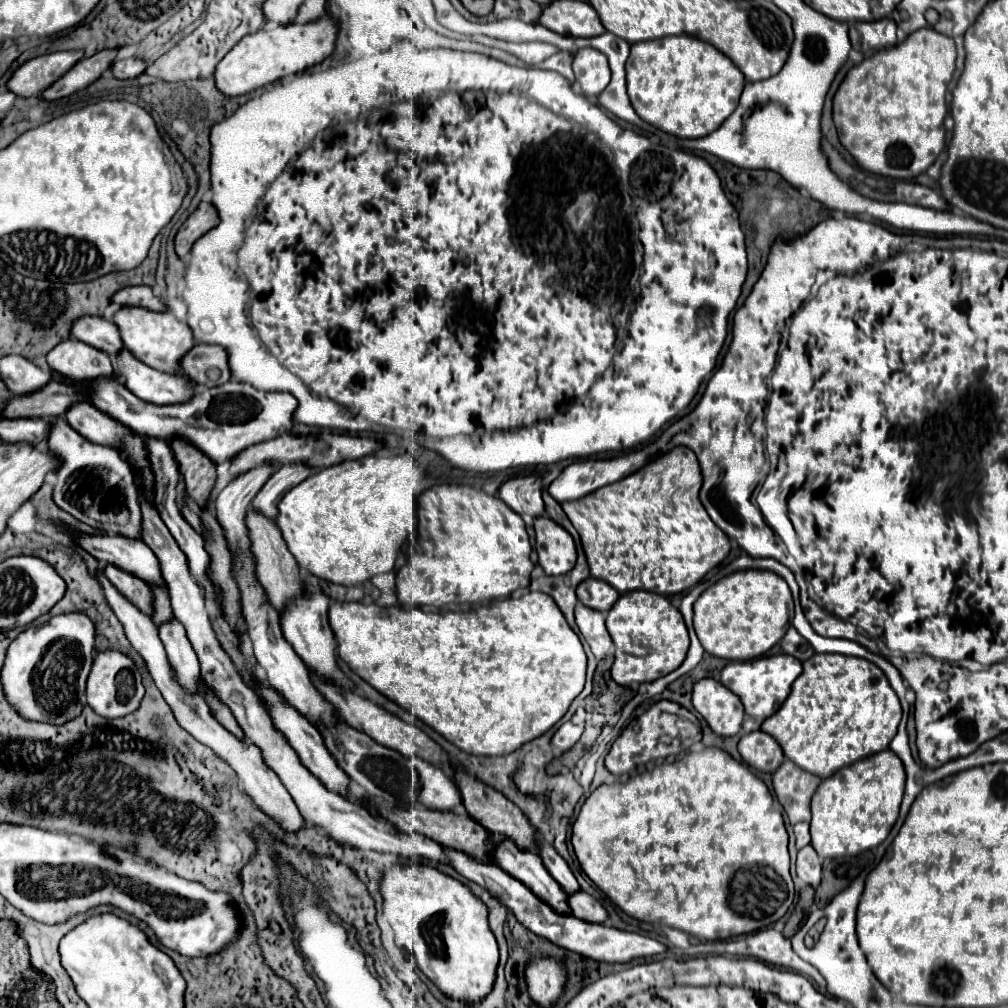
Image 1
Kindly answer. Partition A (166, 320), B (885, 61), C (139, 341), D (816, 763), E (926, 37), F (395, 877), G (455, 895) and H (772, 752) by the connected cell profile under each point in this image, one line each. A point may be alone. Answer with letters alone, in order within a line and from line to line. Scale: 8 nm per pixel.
A C
B E
D
F G
H

